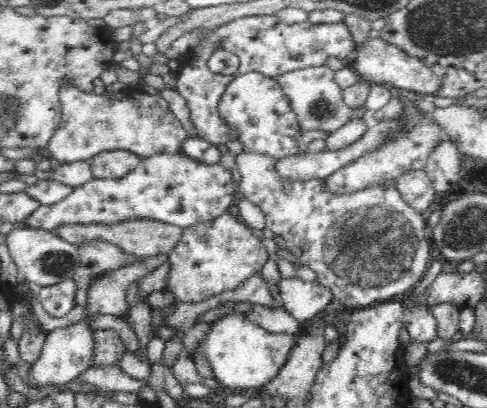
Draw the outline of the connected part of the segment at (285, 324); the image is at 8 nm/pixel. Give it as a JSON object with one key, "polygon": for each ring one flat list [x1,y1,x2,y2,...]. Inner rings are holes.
{"polygon":[[257,303,245,314,250,322,273,334,294,335,299,330,300,323,284,307,273,309]]}

